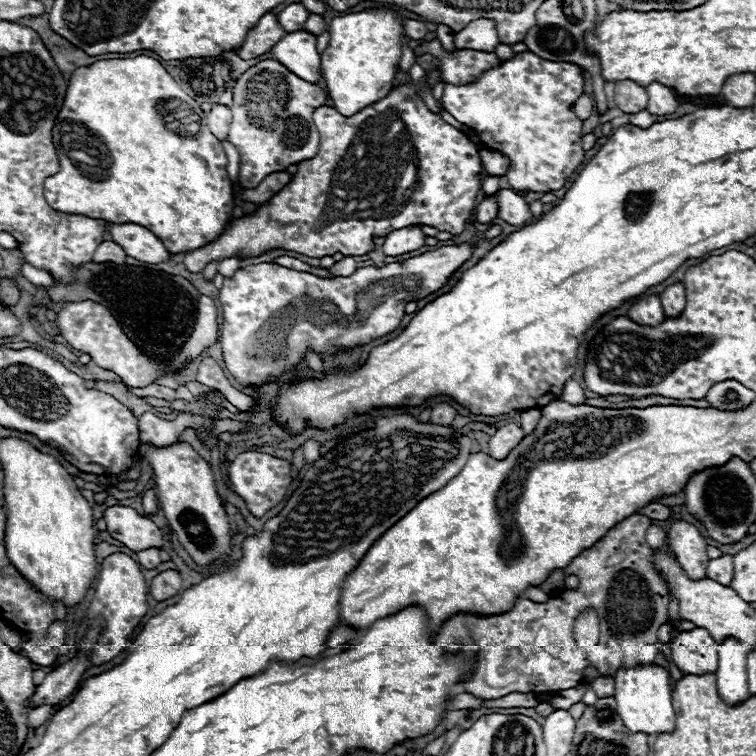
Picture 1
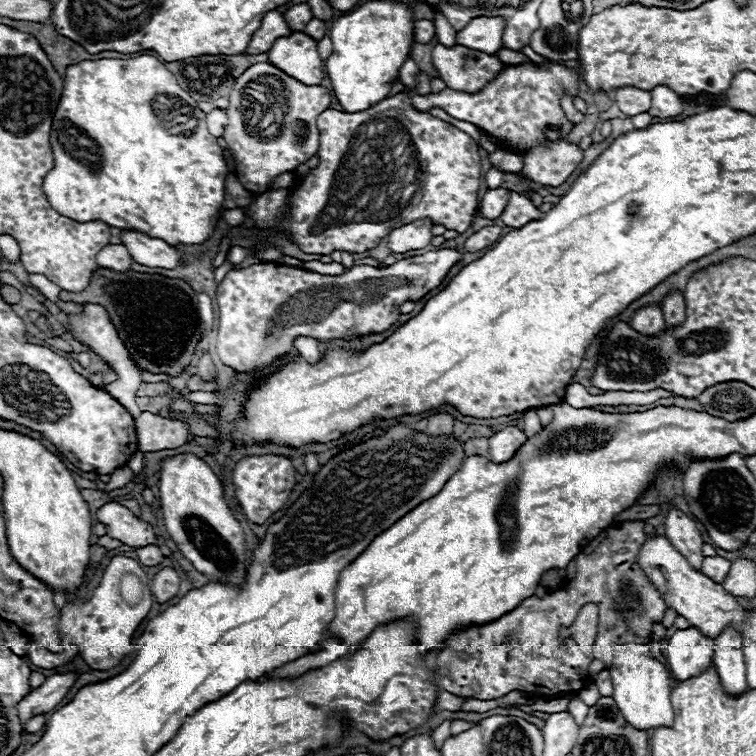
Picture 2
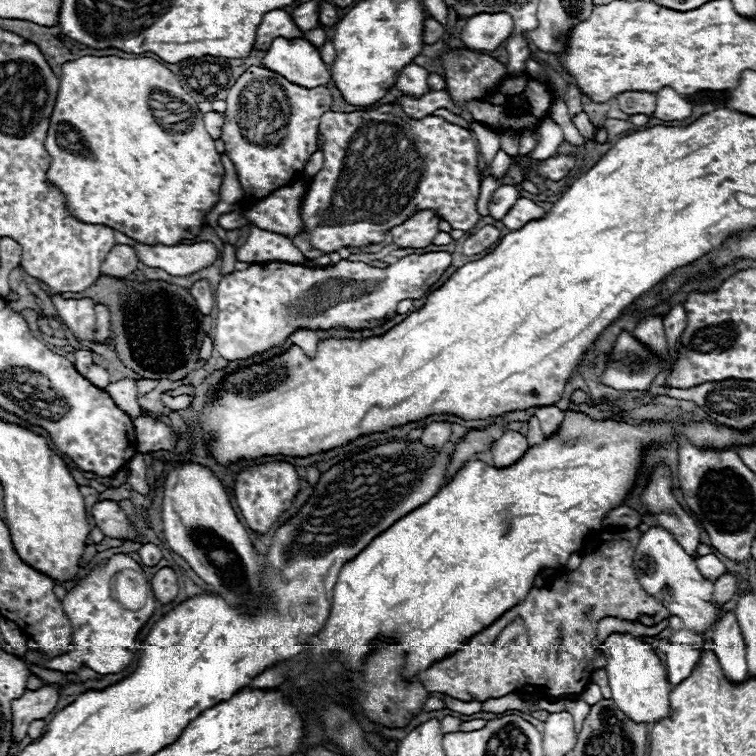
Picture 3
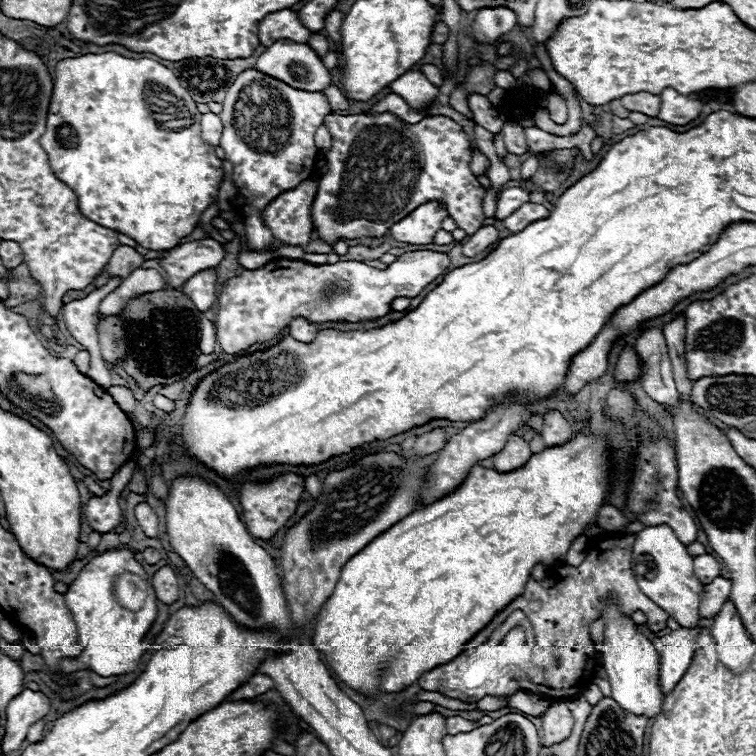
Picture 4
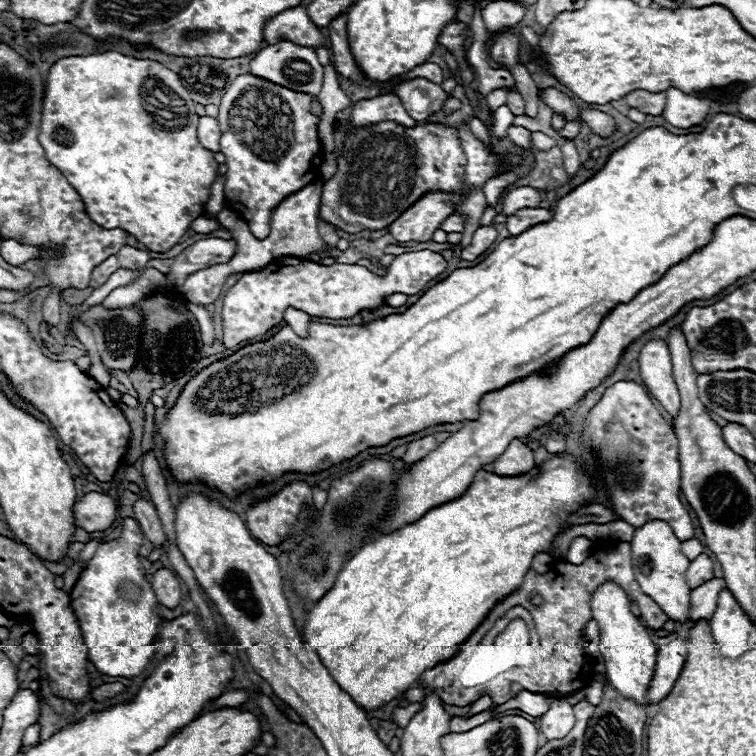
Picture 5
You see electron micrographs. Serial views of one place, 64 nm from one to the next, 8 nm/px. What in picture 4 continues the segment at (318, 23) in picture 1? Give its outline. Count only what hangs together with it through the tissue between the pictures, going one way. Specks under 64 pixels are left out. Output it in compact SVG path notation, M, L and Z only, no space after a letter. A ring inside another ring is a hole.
M316 32L316 34L310 38L308 44L312 44L312 50L314 50L320 58L324 58L324 54L330 50L330 42L328 42L328 38L322 36L320 32Z

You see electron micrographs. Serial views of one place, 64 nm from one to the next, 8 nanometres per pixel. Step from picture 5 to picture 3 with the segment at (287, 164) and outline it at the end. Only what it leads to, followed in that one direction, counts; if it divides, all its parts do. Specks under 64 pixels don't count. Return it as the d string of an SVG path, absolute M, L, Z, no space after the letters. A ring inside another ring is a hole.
M250 66L236 84L228 90L226 96L226 110L224 110L224 128L220 140L226 146L228 158L236 166L238 182L244 190L248 204L260 202L266 196L270 196L274 190L282 186L294 184L298 178L302 178L304 166L308 164L310 156L318 150L318 126L320 116L328 112L332 106L332 92L324 88L300 88L282 76L276 76L274 72L268 72L264 66ZM250 224L248 240L246 244L238 250L238 260L240 262L294 262L294 264L304 264L306 258L302 252L296 248L284 236L278 236L268 230L260 230L258 226Z

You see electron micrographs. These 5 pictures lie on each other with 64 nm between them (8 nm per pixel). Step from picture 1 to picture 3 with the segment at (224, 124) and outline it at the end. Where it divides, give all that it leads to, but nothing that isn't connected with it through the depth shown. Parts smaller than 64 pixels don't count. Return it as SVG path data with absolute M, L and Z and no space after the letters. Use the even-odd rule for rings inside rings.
M206 112L204 114L204 128L214 140L220 138L222 126L224 126L224 116L222 114L218 114L218 112Z

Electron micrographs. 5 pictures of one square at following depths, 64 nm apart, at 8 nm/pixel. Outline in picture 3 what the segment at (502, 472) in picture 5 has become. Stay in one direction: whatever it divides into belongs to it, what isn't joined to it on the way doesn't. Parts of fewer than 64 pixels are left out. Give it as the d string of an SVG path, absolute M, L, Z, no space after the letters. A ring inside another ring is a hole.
M508 430L492 448L494 456L494 466L496 468L508 468L516 464L528 450L528 442L522 434Z

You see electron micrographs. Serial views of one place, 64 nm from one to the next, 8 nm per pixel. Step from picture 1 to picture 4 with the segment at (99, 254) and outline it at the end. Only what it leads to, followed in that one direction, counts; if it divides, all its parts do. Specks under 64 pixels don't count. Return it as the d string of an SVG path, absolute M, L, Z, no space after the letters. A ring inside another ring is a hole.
M120 246L120 248L116 248L116 252L112 254L112 258L108 262L108 266L110 266L108 272L112 276L126 278L130 272L134 272L136 268L140 268L144 262L146 262L146 258L140 252L136 252L130 246Z

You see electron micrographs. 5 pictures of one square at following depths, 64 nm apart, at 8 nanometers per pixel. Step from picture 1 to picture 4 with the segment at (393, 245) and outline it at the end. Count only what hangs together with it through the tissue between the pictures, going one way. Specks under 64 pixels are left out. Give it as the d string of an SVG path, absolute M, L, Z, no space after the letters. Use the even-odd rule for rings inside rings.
M432 200L432 202L420 204L406 218L392 224L390 234L398 242L430 244L434 240L434 234L440 230L440 224L446 216L448 216L448 210L440 202Z

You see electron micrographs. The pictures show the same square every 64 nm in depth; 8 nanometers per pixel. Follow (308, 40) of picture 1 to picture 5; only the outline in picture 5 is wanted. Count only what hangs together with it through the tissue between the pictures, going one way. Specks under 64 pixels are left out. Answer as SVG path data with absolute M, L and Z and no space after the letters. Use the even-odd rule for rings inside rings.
M278 42L262 48L250 62L250 74L256 78L270 80L278 86L284 86L294 92L306 92L312 96L318 96L322 88L322 76L324 76L324 66L318 62L316 50L310 46L298 46L292 42Z

